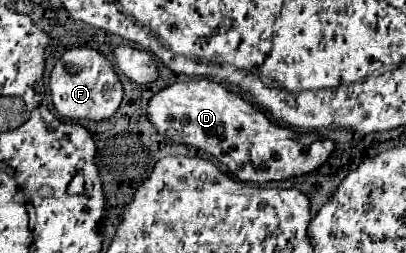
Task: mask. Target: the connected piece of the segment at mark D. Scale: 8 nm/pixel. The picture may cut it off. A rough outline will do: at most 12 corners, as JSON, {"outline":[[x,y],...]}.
{"outline":[[205,78],[165,86],[159,134],[245,184],[321,166],[333,140],[275,126]]}

